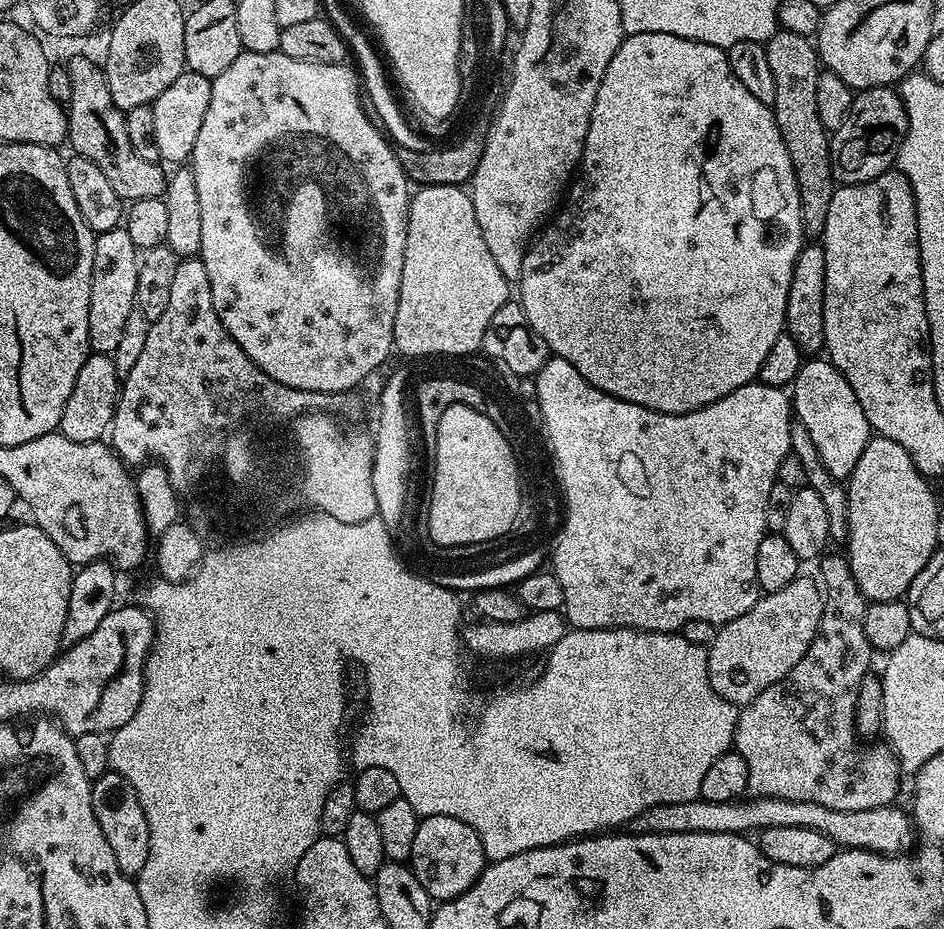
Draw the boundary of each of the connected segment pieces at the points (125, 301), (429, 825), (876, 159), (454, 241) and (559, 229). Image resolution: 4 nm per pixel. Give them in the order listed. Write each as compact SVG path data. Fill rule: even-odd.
M123 226L106 230L94 242L94 270L90 286L90 330L88 346L92 352L110 354L122 339L126 318L136 308L136 287L141 253Z
M425 816L418 826L418 834L414 834L414 850L410 861L412 872L422 882L426 894L431 896L433 901L443 902L458 898L484 873L486 867L486 849L482 846L482 838L479 832L475 832L472 825L458 816Z
M895 87L857 91L842 126L838 126L838 130L830 136L832 179L840 186L861 184L889 171L896 163L896 155L906 138L907 129L908 115Z
M425 184L417 187L411 193L408 202L406 254L402 258L402 286L398 294L398 310L394 314L394 334L392 335L395 351L401 352L404 356L454 356L454 358L479 353L484 343L484 335L490 326L490 318L494 318L494 314L498 314L498 310L502 310L502 306L509 303L508 288L510 288L510 281L504 277L502 270L498 270L498 262L494 262L490 249L486 247L486 238L482 238L482 230L478 230L478 218L474 218L474 202L471 195L459 184L454 186Z
M674 34L625 35L614 58L610 58L610 66L606 66L606 74L602 74L598 98L594 98L594 110L586 130L578 175L571 181L562 207L531 241L524 256L518 281L518 302L524 308L526 318L530 318L530 326L534 326L542 342L546 342L549 353L570 362L586 382L614 398L646 406L655 412L686 414L710 406L710 402L718 402L718 398L726 398L726 394L753 383L759 377L766 354L770 354L774 342L778 342L785 331L790 278L805 243L804 224L800 221L800 195L786 142L782 142L771 107L758 102L758 98L754 98L754 94L734 78L727 51L701 40L678 38ZM771 220L776 220L777 226L784 231L780 240L773 244L764 233Z

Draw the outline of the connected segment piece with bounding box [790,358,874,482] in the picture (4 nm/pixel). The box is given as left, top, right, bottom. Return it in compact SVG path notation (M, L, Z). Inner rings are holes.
M808 358L798 370L796 381L790 386L790 399L795 419L810 430L810 439L818 449L818 458L835 480L844 482L852 475L854 466L858 466L858 458L862 458L862 450L866 450L868 441L874 433L870 422L866 422L866 414L862 410L862 402L858 402L858 394L850 390L850 382L832 365L827 358Z

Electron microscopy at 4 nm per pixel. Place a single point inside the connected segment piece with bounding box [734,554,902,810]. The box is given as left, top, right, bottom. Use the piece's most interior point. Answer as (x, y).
(799, 739)

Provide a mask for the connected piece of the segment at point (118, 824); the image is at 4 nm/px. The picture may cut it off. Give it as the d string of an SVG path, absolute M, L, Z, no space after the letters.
M118 770L103 772L92 781L92 805L94 818L98 818L98 826L102 826L102 834L106 834L110 850L114 850L118 870L133 878L139 877L146 866L146 858L152 854L152 829L146 822L144 807L138 802L136 786Z

